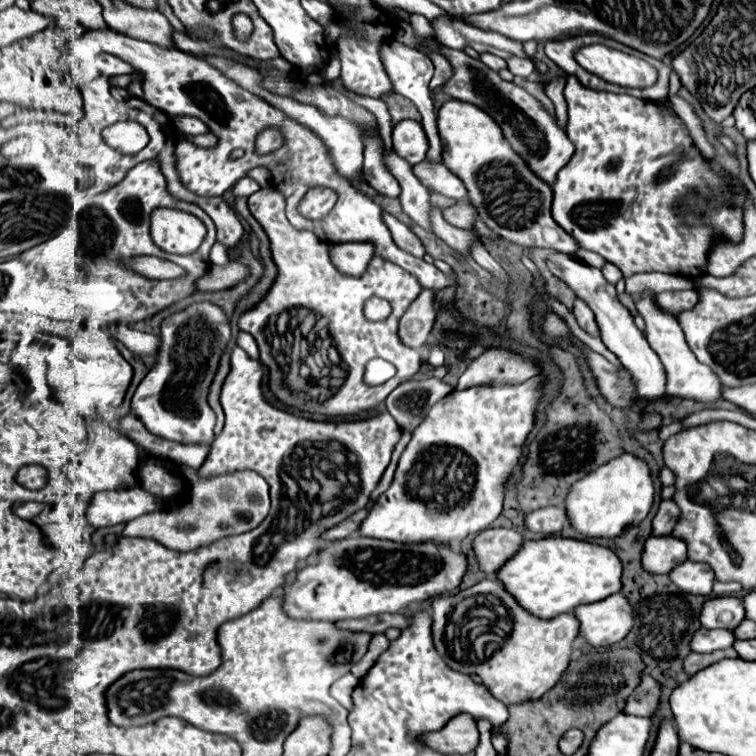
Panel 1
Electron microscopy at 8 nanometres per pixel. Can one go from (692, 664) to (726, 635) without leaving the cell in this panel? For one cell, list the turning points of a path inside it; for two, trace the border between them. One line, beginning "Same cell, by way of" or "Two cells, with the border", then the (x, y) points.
Two cells, with the border (691, 652), (709, 653), (733, 647)

